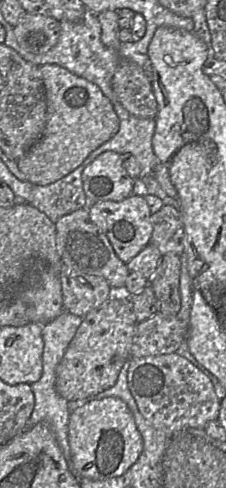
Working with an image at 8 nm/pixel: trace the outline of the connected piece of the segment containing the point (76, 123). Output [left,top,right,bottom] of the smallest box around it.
[16,64,119,185]

